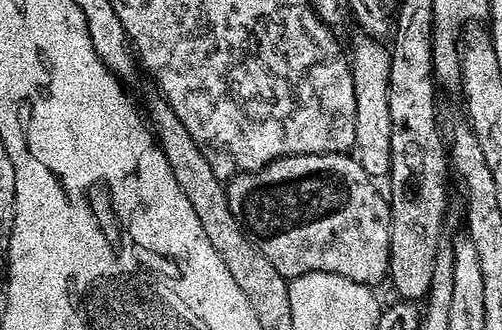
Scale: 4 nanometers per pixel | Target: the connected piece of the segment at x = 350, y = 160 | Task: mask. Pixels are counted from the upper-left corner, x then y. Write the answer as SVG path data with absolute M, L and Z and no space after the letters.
M338 153L336 155L288 155L282 159L271 161L263 169L251 173L239 173L228 180L225 192L227 201L231 205L231 213L241 222L242 227L249 233L250 239L256 243L258 249L279 269L285 279L291 280L301 274L312 271L335 273L340 277L350 278L351 281L362 283L372 288L375 283L385 283L389 273L389 209L384 202L377 203L377 187L371 176L363 169L363 165L352 154Z

